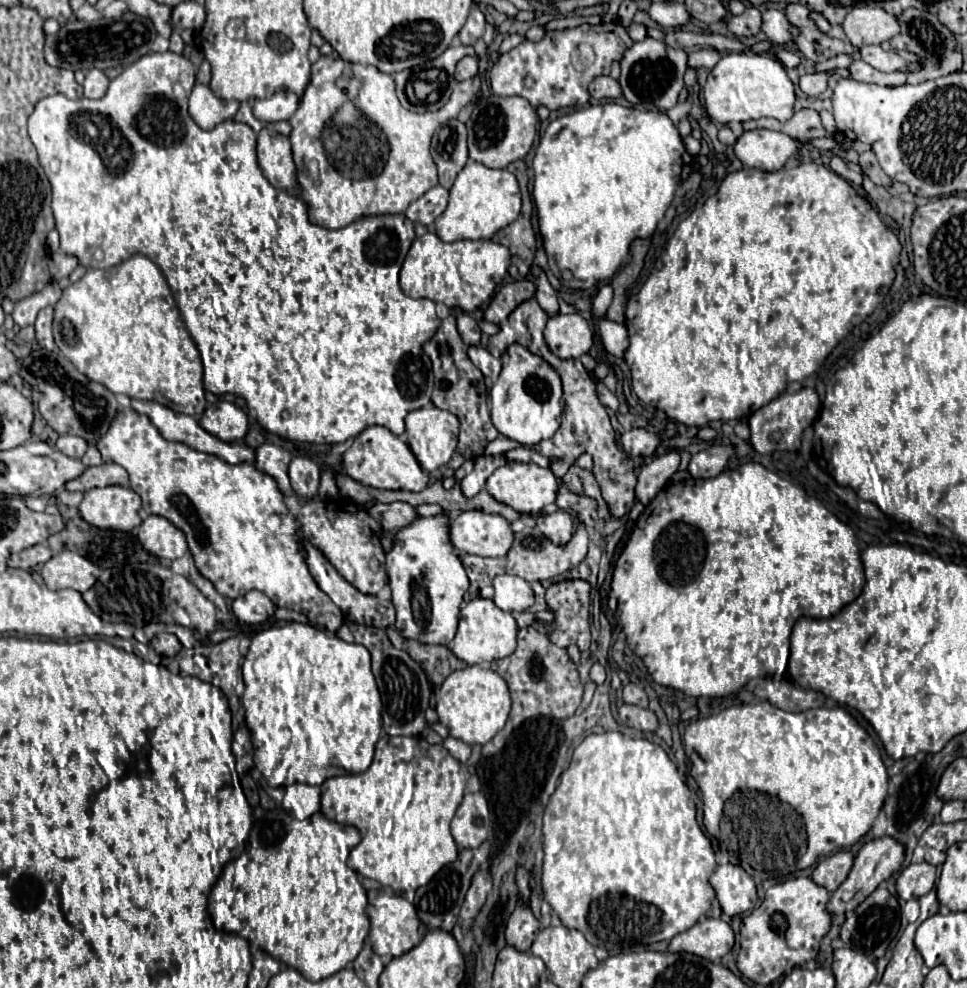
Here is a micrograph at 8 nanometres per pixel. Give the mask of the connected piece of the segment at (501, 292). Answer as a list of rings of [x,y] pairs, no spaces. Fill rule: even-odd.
[[[528,280],[522,282],[510,282],[498,288],[498,292],[494,294],[490,308],[484,312],[484,320],[494,322],[494,324],[502,324],[508,314],[524,300],[530,300],[534,296],[534,284]]]

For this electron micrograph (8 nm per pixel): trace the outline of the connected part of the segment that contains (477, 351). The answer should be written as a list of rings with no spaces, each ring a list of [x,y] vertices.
[[[470,346],[468,356],[472,360],[472,364],[486,376],[486,378],[498,378],[500,372],[500,360],[496,360],[486,348],[482,346]]]

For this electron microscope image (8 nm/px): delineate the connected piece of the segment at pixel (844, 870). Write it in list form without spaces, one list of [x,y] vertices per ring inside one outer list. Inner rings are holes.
[[[840,850],[826,860],[822,860],[812,872],[812,880],[824,886],[828,892],[834,892],[848,876],[854,864],[854,854],[850,850]]]

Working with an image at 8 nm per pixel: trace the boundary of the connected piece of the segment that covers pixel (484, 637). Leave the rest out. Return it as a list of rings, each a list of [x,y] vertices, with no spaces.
[[[474,598],[460,610],[460,624],[452,652],[466,664],[494,662],[510,656],[516,650],[516,634],[518,634],[518,626],[510,612],[500,610],[492,600]]]

